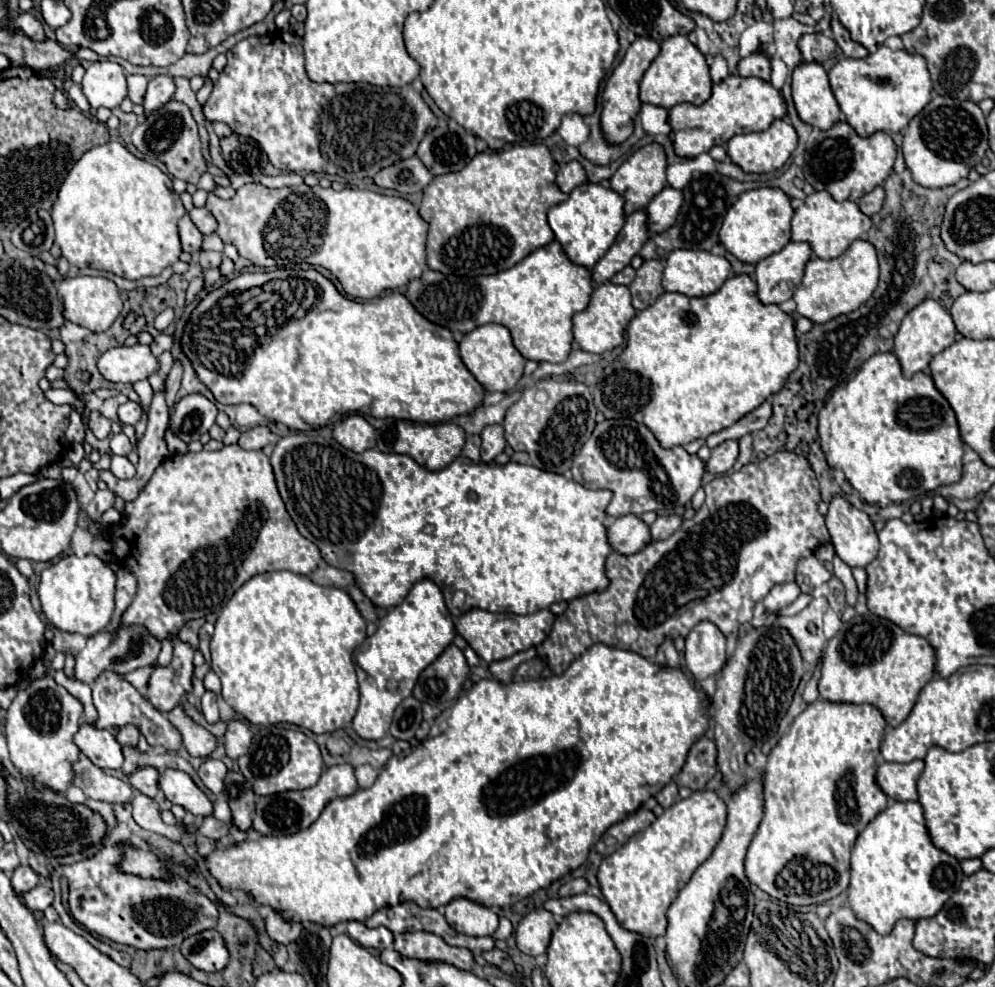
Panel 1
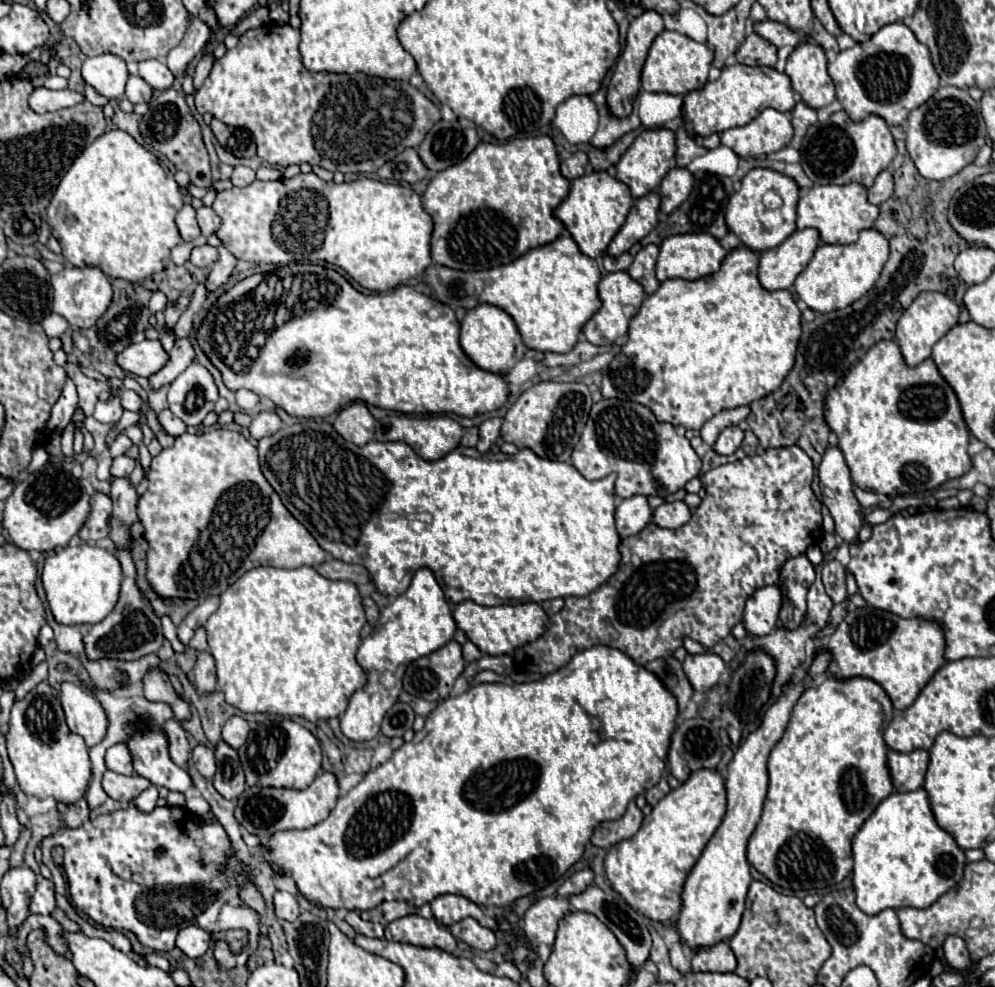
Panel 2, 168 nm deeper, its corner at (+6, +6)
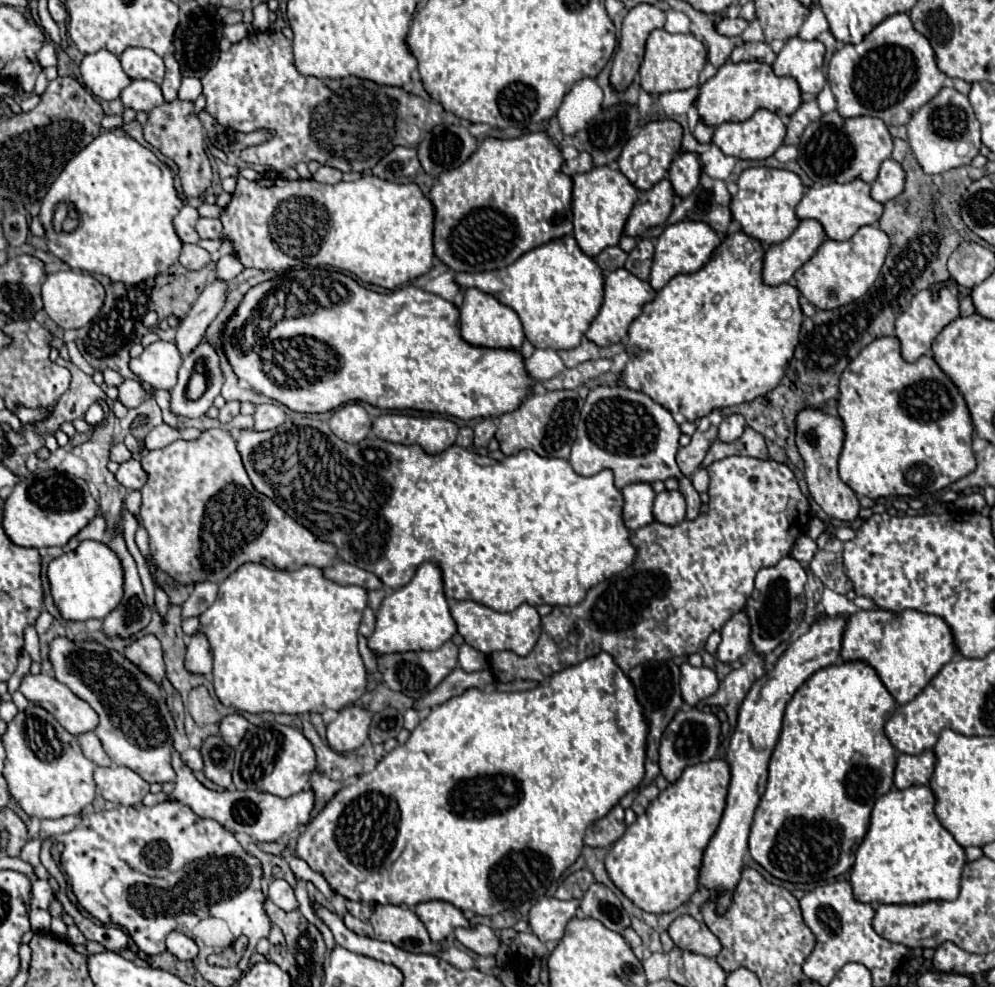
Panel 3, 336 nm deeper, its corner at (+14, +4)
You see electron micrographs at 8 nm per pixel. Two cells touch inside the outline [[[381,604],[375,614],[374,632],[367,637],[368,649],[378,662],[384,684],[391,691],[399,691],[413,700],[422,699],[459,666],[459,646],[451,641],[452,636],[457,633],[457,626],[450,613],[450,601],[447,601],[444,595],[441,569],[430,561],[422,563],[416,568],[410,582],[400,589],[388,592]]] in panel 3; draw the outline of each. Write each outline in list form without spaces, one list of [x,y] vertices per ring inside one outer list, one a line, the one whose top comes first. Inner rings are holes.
[[[422,563],[412,576],[410,582],[400,589],[388,592],[375,614],[375,628],[370,637],[367,637],[368,649],[372,651],[374,659],[390,655],[392,653],[404,653],[408,651],[433,651],[438,649],[443,643],[451,640],[457,633],[457,626],[450,613],[450,601],[444,595],[444,587],[441,569],[434,563]]]
[[[449,640],[433,651],[408,651],[384,655],[378,658],[377,666],[382,672],[384,684],[391,691],[399,691],[407,697],[417,700],[434,691],[453,669],[458,668],[458,654],[459,646]]]

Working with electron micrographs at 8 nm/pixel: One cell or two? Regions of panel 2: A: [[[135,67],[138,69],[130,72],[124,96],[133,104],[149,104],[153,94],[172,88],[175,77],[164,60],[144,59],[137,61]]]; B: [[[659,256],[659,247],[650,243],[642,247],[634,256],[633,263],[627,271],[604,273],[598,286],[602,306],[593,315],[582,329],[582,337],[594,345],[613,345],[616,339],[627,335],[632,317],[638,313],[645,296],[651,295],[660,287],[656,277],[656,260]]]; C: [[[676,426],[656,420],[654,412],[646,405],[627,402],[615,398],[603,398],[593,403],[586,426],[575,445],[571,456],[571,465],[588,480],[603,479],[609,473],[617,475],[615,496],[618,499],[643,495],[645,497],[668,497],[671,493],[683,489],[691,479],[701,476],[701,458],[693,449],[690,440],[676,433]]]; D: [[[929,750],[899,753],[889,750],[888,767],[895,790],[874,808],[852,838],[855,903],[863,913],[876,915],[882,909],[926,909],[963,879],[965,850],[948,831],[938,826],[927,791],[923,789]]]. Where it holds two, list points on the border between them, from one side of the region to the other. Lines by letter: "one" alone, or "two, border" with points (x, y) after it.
A: two, border (135, 71), (145, 82), (156, 92)
B: two, border (626, 272), (638, 283), (647, 294)
C: one
D: two, border (922, 788), (903, 792), (894, 791)

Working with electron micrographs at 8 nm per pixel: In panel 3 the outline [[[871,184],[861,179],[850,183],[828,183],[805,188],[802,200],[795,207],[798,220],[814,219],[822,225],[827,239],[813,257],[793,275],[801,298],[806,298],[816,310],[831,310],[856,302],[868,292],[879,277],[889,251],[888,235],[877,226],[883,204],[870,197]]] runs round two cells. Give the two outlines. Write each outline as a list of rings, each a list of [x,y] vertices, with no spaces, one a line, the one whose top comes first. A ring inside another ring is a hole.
[[[854,179],[850,183],[828,183],[826,185],[814,185],[805,188],[802,200],[795,207],[798,220],[814,219],[822,225],[827,239],[833,241],[846,241],[856,234],[860,227],[877,225],[883,213],[883,204],[874,201],[870,197],[871,184],[861,179]]]
[[[877,225],[860,227],[856,234],[846,241],[824,240],[813,257],[802,264],[793,275],[799,296],[806,298],[816,310],[837,309],[856,302],[879,277],[889,246],[888,235]]]

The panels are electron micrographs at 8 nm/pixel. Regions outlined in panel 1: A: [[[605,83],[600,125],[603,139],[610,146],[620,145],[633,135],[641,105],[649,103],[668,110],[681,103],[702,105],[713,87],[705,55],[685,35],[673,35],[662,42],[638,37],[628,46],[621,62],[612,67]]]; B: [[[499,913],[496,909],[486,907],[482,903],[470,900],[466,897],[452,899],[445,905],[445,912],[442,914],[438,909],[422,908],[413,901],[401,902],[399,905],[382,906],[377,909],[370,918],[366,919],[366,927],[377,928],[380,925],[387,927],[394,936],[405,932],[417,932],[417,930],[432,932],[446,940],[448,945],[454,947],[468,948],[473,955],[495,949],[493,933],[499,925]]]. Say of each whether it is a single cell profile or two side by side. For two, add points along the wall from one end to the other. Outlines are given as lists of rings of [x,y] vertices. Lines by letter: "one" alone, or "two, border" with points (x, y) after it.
A: two, border (659, 42), (657, 55), (651, 61), (638, 83), (638, 98), (643, 103)
B: two, border (443, 913), (446, 922), (458, 932), (472, 936), (491, 936)

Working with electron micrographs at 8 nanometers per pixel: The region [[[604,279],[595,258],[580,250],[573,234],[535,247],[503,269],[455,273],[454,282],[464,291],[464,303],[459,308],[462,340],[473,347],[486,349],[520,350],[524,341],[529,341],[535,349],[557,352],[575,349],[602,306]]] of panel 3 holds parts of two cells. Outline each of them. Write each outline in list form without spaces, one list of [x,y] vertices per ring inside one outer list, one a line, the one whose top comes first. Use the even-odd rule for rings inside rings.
[[[570,234],[531,249],[525,255],[521,255],[515,263],[503,269],[455,273],[454,282],[461,287],[462,291],[470,288],[479,289],[495,297],[502,305],[513,309],[522,322],[525,340],[534,345],[535,349],[553,349],[559,352],[575,349],[581,343],[586,330],[589,329],[590,323],[602,306],[604,279],[605,275],[595,258],[584,254],[578,247],[573,234]]]
[[[470,288],[463,292],[462,306],[459,308],[459,327],[462,340],[473,347],[486,349],[520,350],[525,340],[522,322],[510,307],[479,289]]]

